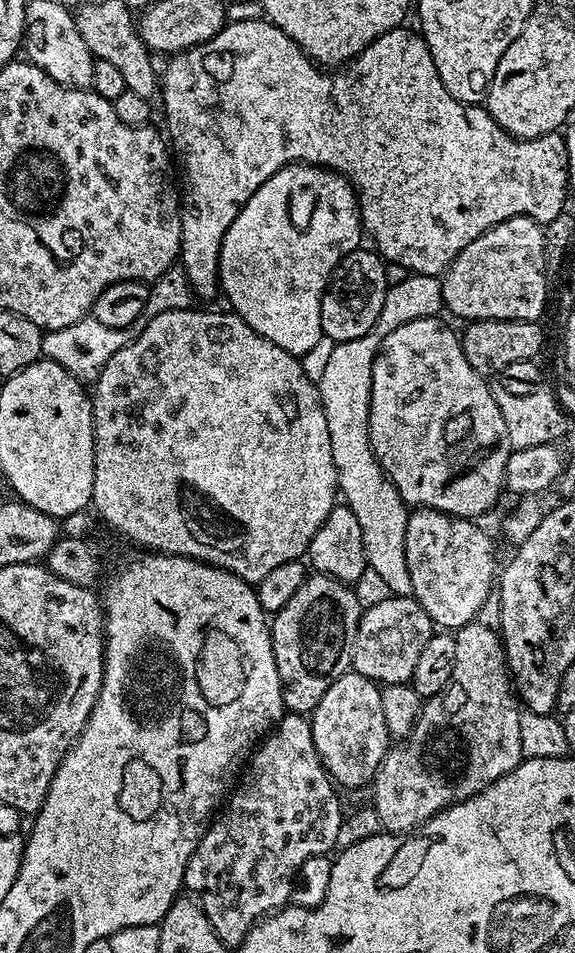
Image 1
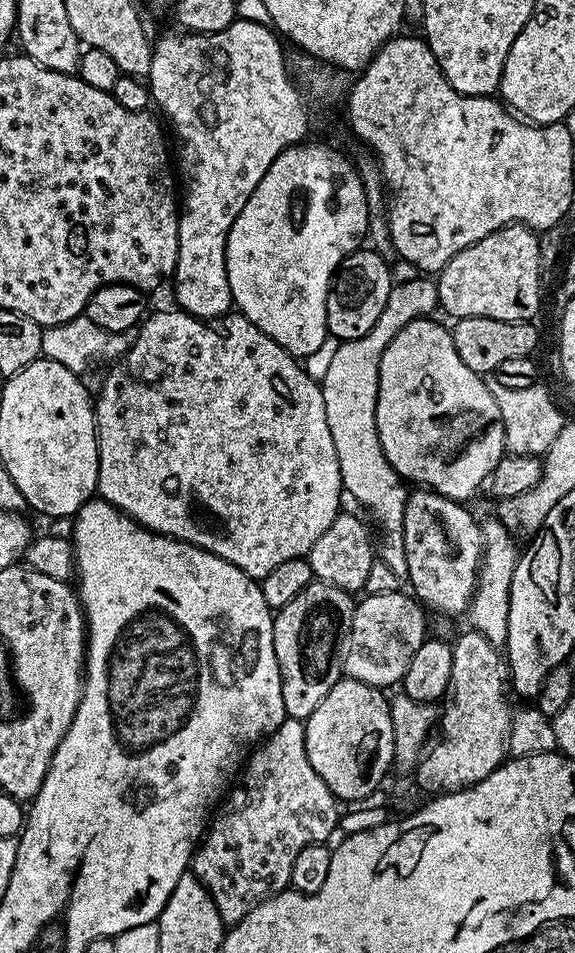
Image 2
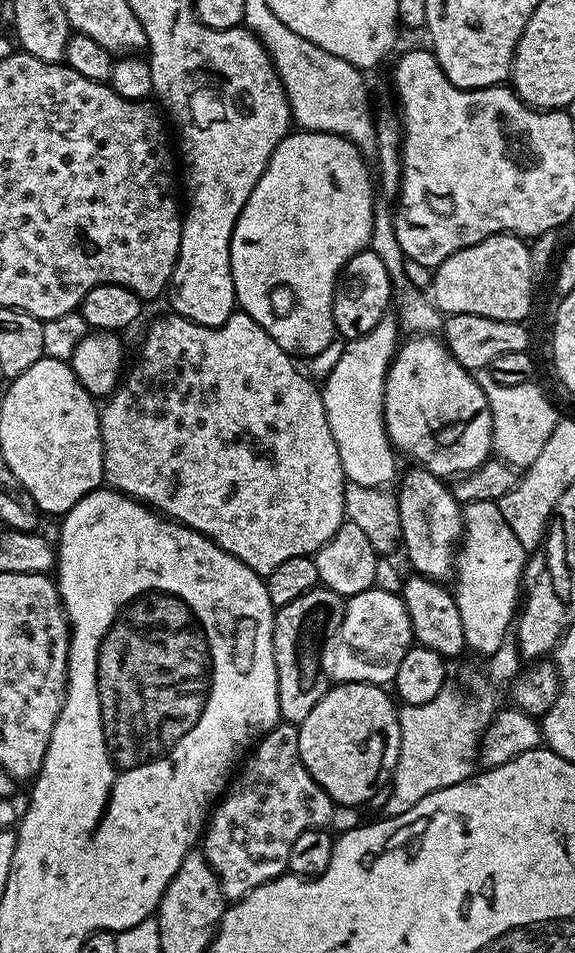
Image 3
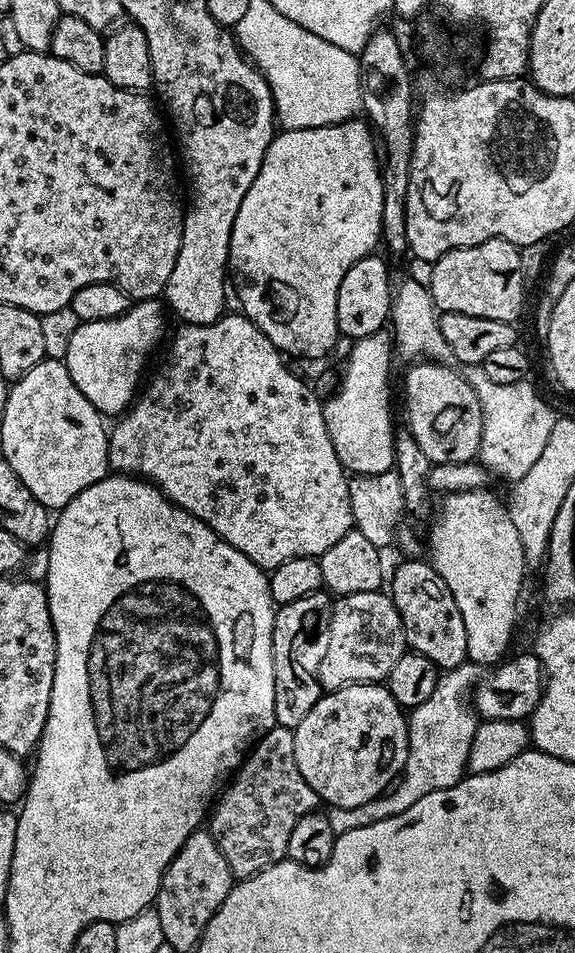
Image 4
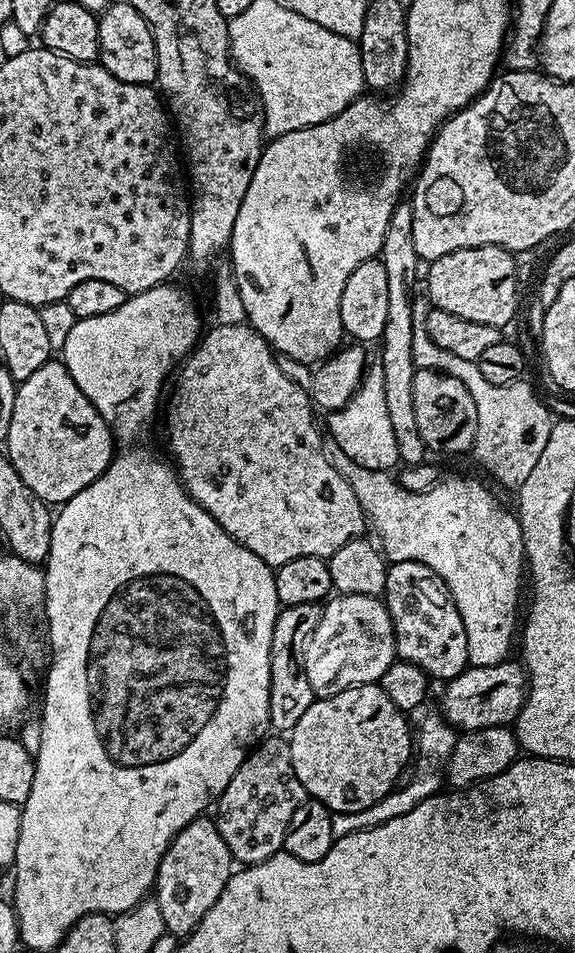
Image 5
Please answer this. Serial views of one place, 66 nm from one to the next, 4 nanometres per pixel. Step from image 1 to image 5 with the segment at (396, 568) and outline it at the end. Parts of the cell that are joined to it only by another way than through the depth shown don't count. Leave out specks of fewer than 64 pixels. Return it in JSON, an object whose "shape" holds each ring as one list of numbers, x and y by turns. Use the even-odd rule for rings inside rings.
{"shape":[[379,362,367,365,363,380,346,406,327,413,326,419,326,432,327,435,328,432,332,435,331,443,338,445,346,458,358,462,358,466,369,467,370,470,392,470,397,467,400,460,398,442,394,442,394,430,390,427,390,413,386,410,386,398,382,391,382,366]]}

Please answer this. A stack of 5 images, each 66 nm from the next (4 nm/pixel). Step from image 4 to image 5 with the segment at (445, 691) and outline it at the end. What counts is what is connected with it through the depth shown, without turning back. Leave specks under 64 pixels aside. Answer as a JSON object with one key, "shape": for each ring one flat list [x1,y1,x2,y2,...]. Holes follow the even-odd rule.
{"shape":[[433,714,433,716,426,717,421,722,420,729,417,727,414,732,414,748,418,756,421,756,421,760,415,761,413,781,402,790,392,791,386,798,374,802,374,806,366,806,366,810,334,812,332,814,333,837,339,838,355,832,364,832,367,828,373,828,382,822,390,822,390,818,402,818,402,814,410,814,410,810,414,810,418,802,437,795,441,791,440,783,441,786,445,783,445,765,451,757,457,739,457,729,453,728,443,716]]}

